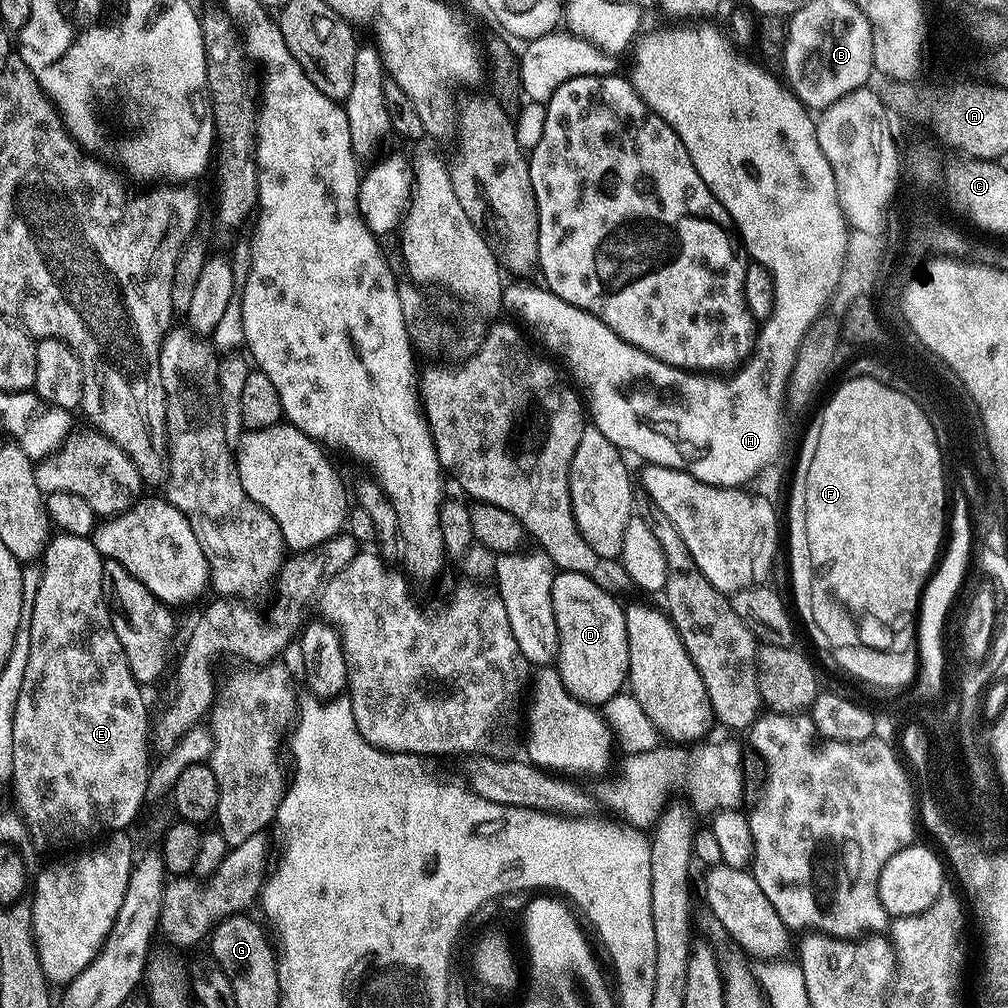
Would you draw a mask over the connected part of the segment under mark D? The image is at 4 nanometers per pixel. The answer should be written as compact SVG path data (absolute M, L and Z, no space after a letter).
M557 571L553 575L552 605L560 643L558 671L569 694L584 704L604 705L607 700L621 692L628 679L625 605L619 604L616 600L619 599L613 593L602 590L602 586L594 586L594 582L590 582L590 578L586 578L586 574Z

